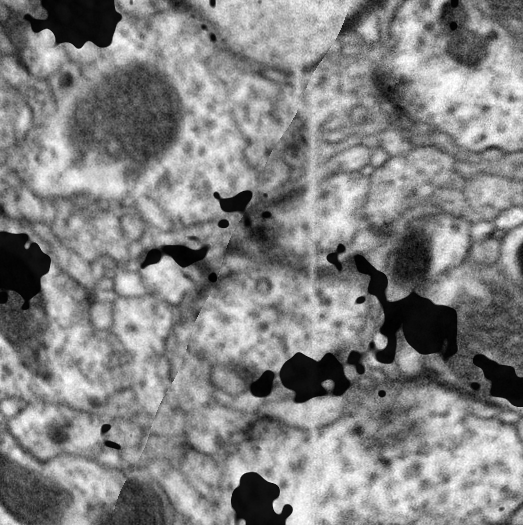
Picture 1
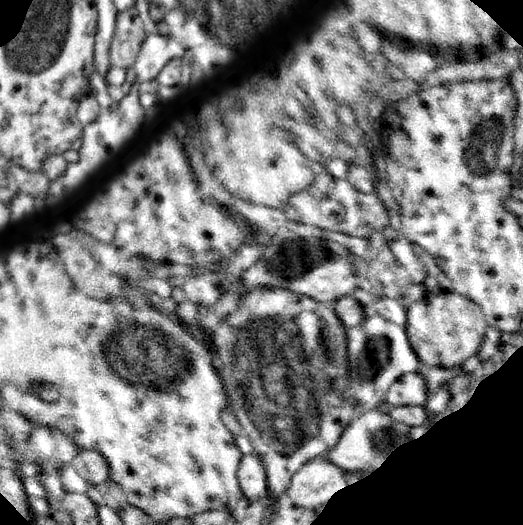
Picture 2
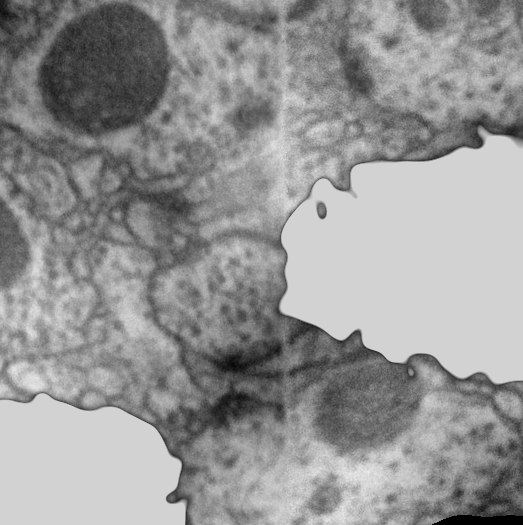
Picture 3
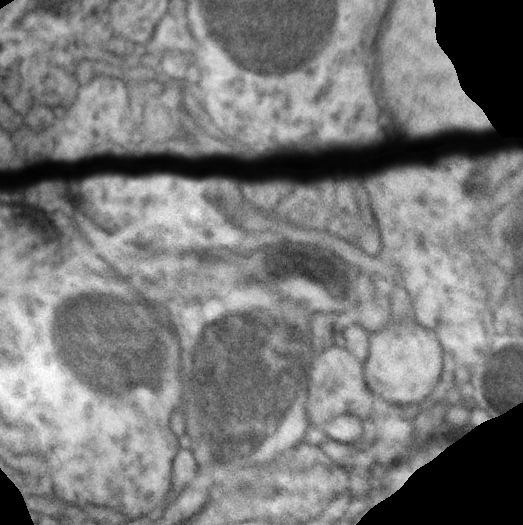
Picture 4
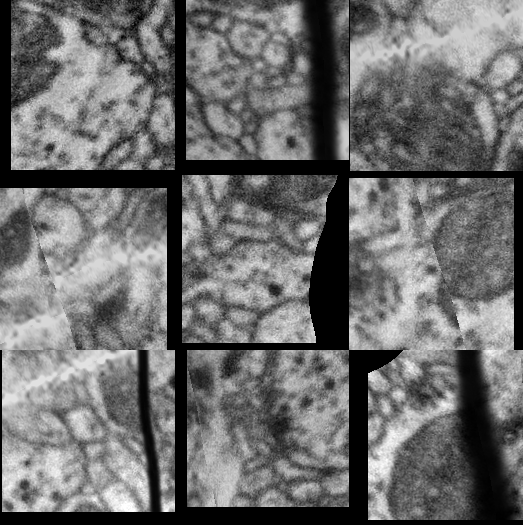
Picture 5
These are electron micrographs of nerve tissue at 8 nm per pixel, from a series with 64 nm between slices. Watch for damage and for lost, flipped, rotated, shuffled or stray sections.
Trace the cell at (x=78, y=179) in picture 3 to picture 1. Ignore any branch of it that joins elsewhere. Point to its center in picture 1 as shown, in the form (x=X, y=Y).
(x=110, y=231)

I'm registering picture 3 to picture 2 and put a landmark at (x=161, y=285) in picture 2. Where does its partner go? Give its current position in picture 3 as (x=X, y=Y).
(x=329, y=343)

